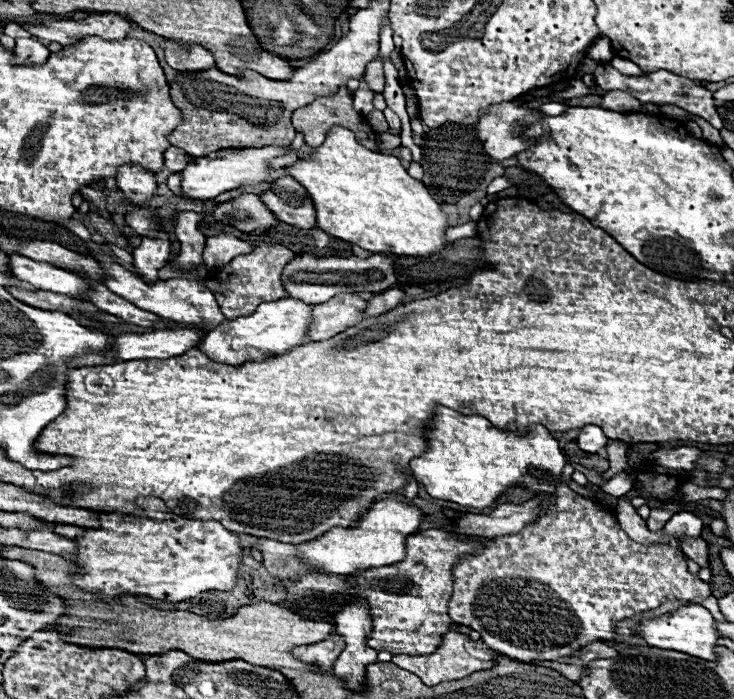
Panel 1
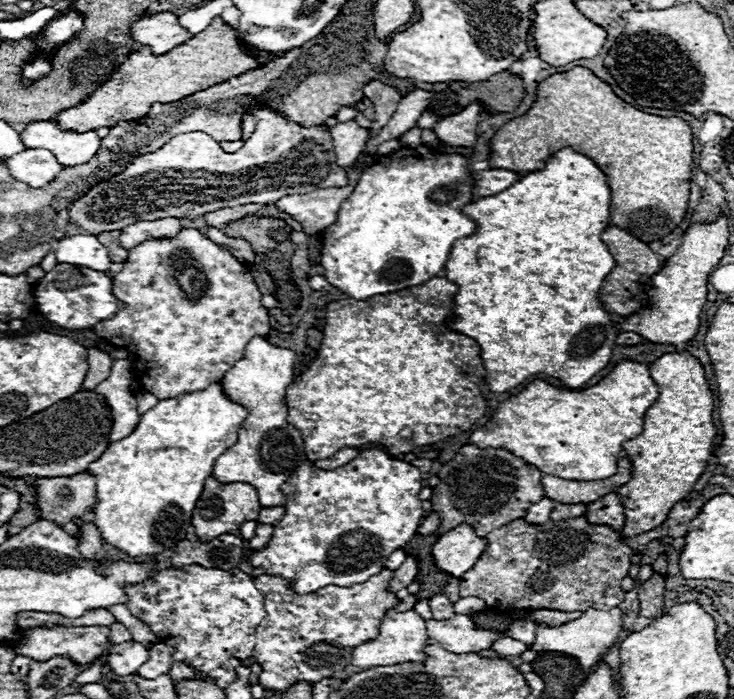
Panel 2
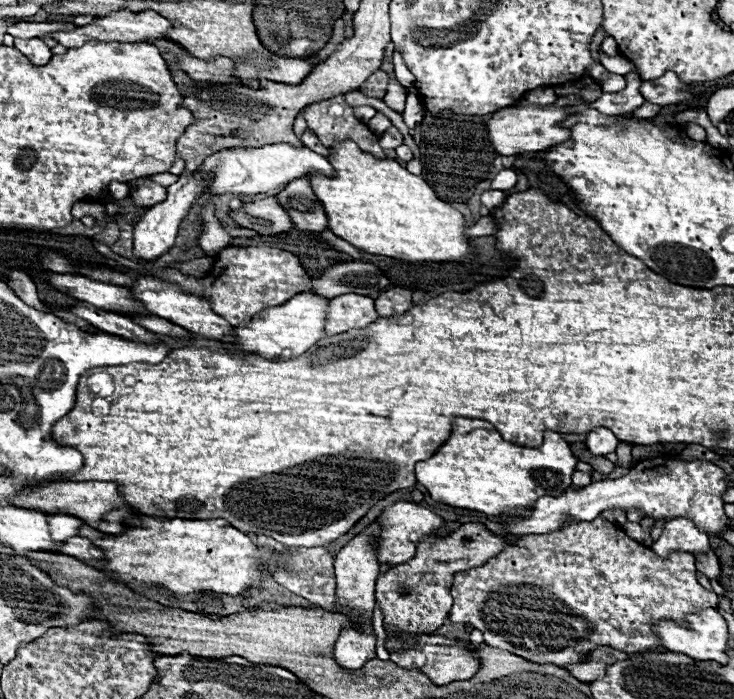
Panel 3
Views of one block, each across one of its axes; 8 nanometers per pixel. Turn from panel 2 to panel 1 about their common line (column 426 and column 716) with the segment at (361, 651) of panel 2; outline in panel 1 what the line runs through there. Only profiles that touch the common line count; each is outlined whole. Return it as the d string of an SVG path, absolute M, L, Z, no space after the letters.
M688 604L688 606L680 606L672 612L666 612L658 618L652 620L642 620L638 624L636 634L640 638L646 640L648 646L654 648L662 648L662 650L678 650L696 658L704 658L704 660L716 660L716 654L712 652L712 648L716 646L718 634L714 630L714 618L712 614L700 606L700 604Z

